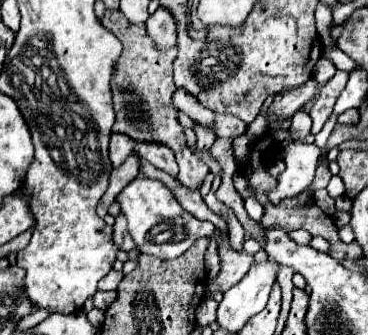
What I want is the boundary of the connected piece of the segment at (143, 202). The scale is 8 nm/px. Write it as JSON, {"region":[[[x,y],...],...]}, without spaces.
{"region":[[[136,176],[118,196],[120,212],[128,220],[128,234],[132,236],[136,248],[144,254],[152,254],[162,260],[172,260],[184,254],[198,238],[212,238],[214,226],[212,222],[202,222],[184,212],[174,194],[158,180],[150,180],[146,176]]]}

